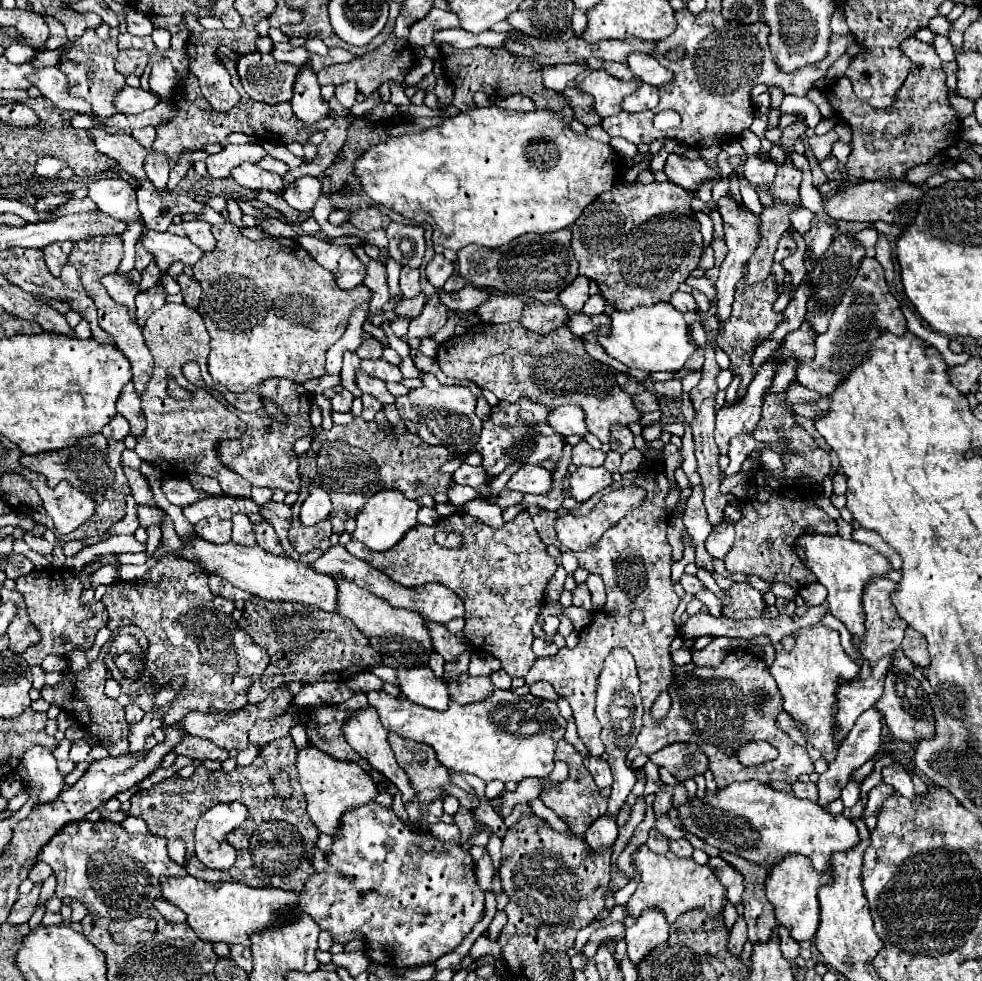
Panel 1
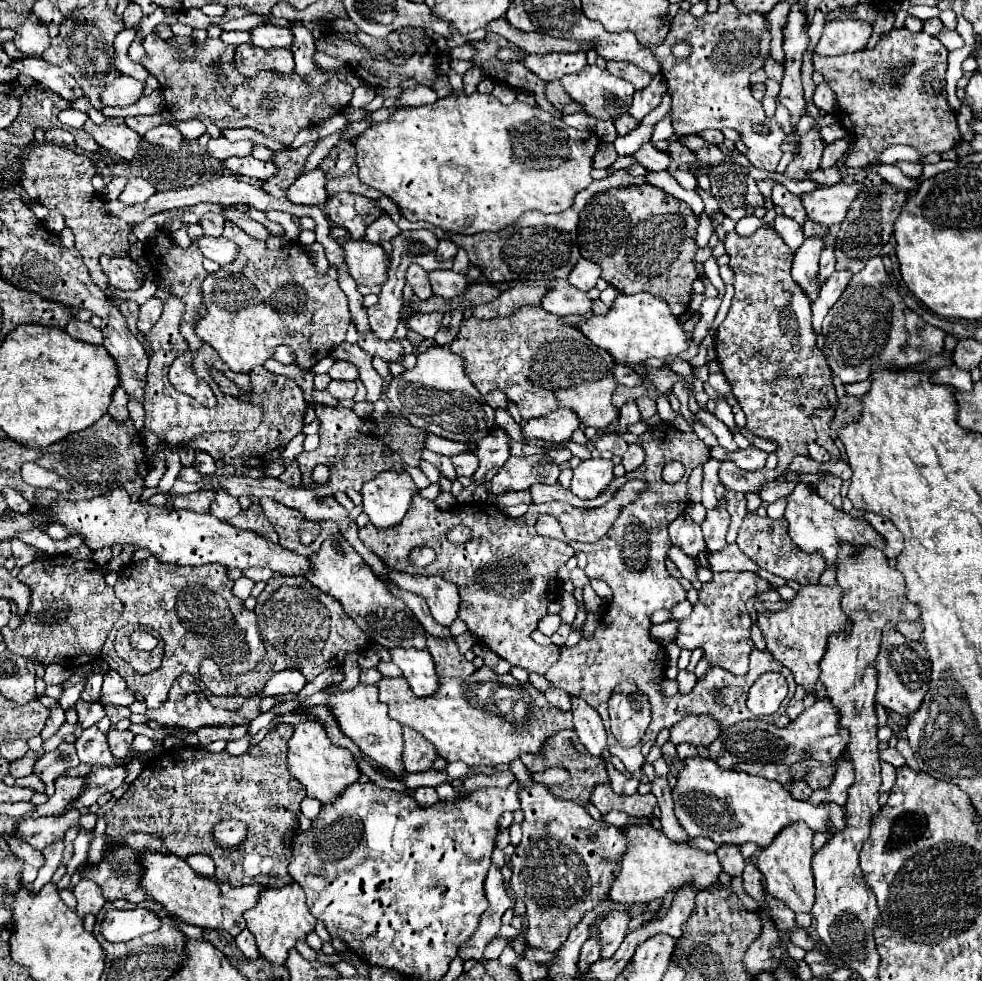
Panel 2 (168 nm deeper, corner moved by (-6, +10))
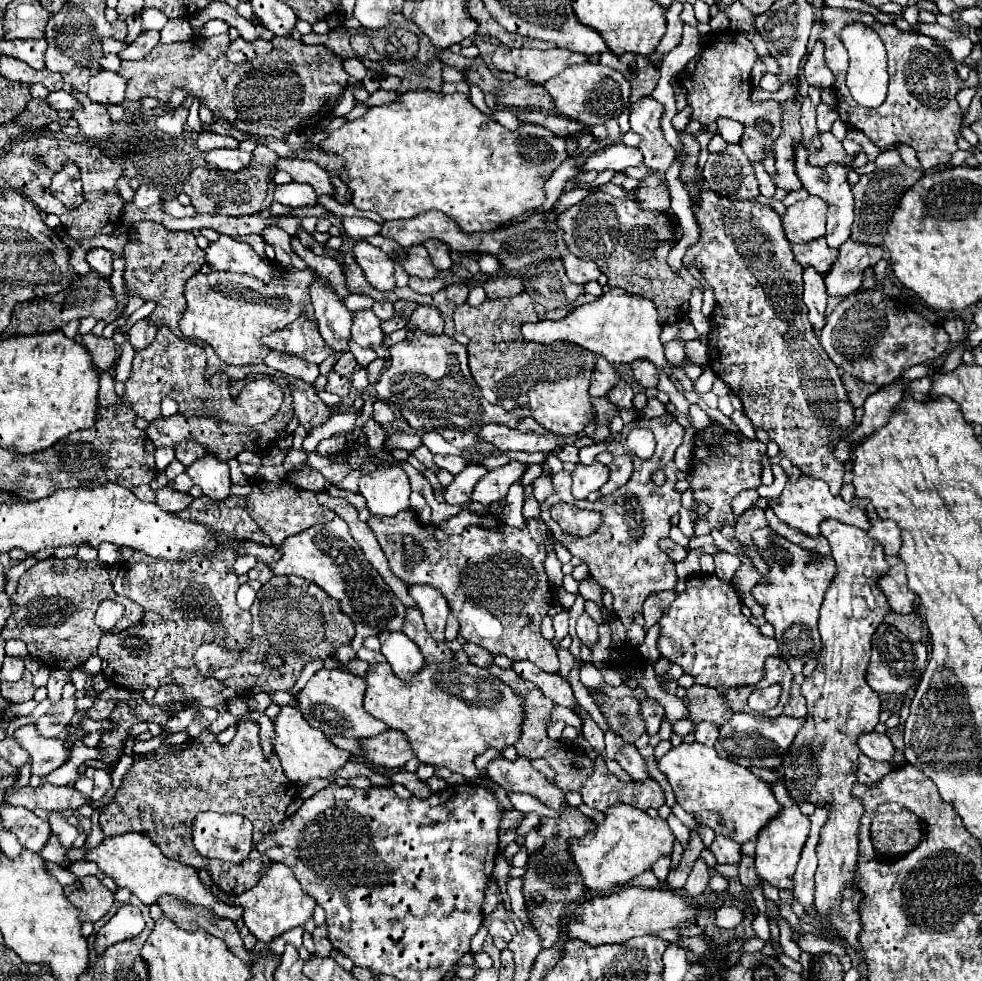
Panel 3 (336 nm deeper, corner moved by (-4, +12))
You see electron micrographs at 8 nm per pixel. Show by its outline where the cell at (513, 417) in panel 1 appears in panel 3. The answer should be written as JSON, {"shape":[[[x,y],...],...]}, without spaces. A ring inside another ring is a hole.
{"shape":[[[484,465],[466,467],[462,473],[458,473],[454,477],[454,481],[448,487],[442,489],[442,499],[450,505],[470,501],[470,495],[472,495],[472,489],[474,489],[476,481],[480,481],[486,473],[488,473],[488,469]]]}

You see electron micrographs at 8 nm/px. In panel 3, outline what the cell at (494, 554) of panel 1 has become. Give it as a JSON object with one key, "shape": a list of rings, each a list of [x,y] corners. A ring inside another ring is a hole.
{"shape":[[[406,509],[396,517],[374,515],[368,525],[374,529],[396,577],[408,585],[432,585],[446,597],[466,641],[482,645],[494,655],[502,653],[514,661],[528,659],[544,671],[558,671],[556,649],[540,633],[540,621],[554,603],[554,589],[544,571],[544,541],[548,531],[544,521],[530,519],[524,529],[508,525],[498,529],[468,525],[462,535],[446,535],[434,525],[420,525],[416,513]],[[404,533],[410,533],[414,543],[424,549],[424,557],[416,565],[406,563]]]}

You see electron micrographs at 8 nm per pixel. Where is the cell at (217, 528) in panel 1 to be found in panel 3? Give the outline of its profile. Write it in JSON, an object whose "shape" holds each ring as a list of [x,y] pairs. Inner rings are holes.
{"shape":[[[206,453],[200,461],[186,467],[186,473],[194,481],[194,485],[198,485],[204,491],[204,495],[212,499],[226,499],[230,495],[230,469],[212,453]]]}

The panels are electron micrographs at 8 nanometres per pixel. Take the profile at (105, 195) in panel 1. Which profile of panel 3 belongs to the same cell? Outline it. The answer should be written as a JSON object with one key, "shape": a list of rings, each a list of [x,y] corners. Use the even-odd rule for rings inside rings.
{"shape":[[[140,185],[140,189],[134,193],[134,201],[132,201],[136,207],[148,207],[148,205],[154,205],[154,203],[160,203],[160,191],[152,185]]]}

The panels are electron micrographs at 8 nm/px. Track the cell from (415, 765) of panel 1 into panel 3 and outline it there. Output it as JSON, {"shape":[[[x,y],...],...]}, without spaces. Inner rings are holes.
{"shape":[[[384,731],[370,739],[358,739],[360,749],[366,761],[380,767],[402,767],[408,759],[412,759],[412,749],[408,749],[408,741],[404,741],[402,733]]]}

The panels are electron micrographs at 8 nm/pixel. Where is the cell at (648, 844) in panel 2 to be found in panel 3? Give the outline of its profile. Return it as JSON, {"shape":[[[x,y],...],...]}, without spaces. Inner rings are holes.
{"shape":[[[616,803],[604,811],[604,821],[594,823],[596,829],[588,831],[582,837],[568,839],[568,849],[572,861],[582,877],[582,883],[598,893],[608,893],[616,885],[624,885],[632,881],[636,875],[648,871],[652,863],[672,853],[674,835],[664,819],[652,819],[648,813],[632,807]]]}

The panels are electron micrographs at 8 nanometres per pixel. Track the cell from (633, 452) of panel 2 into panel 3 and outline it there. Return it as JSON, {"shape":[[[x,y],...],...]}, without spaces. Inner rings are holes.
{"shape":[[[620,455],[620,457],[614,457],[614,461],[608,465],[608,469],[610,469],[610,477],[600,487],[600,495],[610,495],[618,487],[628,483],[628,479],[632,475],[632,461],[628,455]]]}

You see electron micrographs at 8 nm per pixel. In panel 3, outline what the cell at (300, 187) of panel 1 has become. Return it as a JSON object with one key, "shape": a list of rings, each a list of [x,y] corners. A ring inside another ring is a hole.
{"shape":[[[286,183],[286,185],[276,185],[274,201],[292,209],[308,207],[308,205],[316,205],[316,193],[310,189],[310,185]]]}

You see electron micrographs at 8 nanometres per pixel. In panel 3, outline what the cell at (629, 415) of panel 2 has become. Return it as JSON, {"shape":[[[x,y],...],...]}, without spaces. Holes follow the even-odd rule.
{"shape":[[[620,379],[620,381],[610,389],[610,393],[608,393],[608,399],[610,399],[614,405],[624,407],[624,409],[632,409],[632,397],[634,397],[634,391],[632,391],[632,387],[630,387],[624,379]]]}

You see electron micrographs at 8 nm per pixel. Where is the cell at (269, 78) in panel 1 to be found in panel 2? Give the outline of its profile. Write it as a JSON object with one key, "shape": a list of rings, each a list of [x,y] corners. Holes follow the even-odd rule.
{"shape":[[[252,43],[236,47],[236,69],[246,77],[256,77],[260,71],[272,71],[278,75],[294,73],[294,55],[290,49],[262,49]]]}

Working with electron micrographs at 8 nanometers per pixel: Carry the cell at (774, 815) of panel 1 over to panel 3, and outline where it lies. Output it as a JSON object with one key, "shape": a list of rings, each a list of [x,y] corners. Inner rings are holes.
{"shape":[[[680,743],[672,747],[660,761],[658,769],[666,775],[676,801],[688,811],[702,817],[702,825],[712,827],[716,835],[744,843],[756,839],[758,831],[782,809],[768,783],[750,773],[748,767],[732,763],[716,753],[714,747],[702,743]]]}

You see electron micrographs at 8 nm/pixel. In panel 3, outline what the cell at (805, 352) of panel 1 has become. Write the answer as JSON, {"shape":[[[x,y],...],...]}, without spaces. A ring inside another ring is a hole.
{"shape":[[[848,239],[840,247],[840,261],[832,265],[832,273],[824,279],[828,295],[848,295],[860,289],[862,273],[884,257],[882,245],[868,245]]]}

